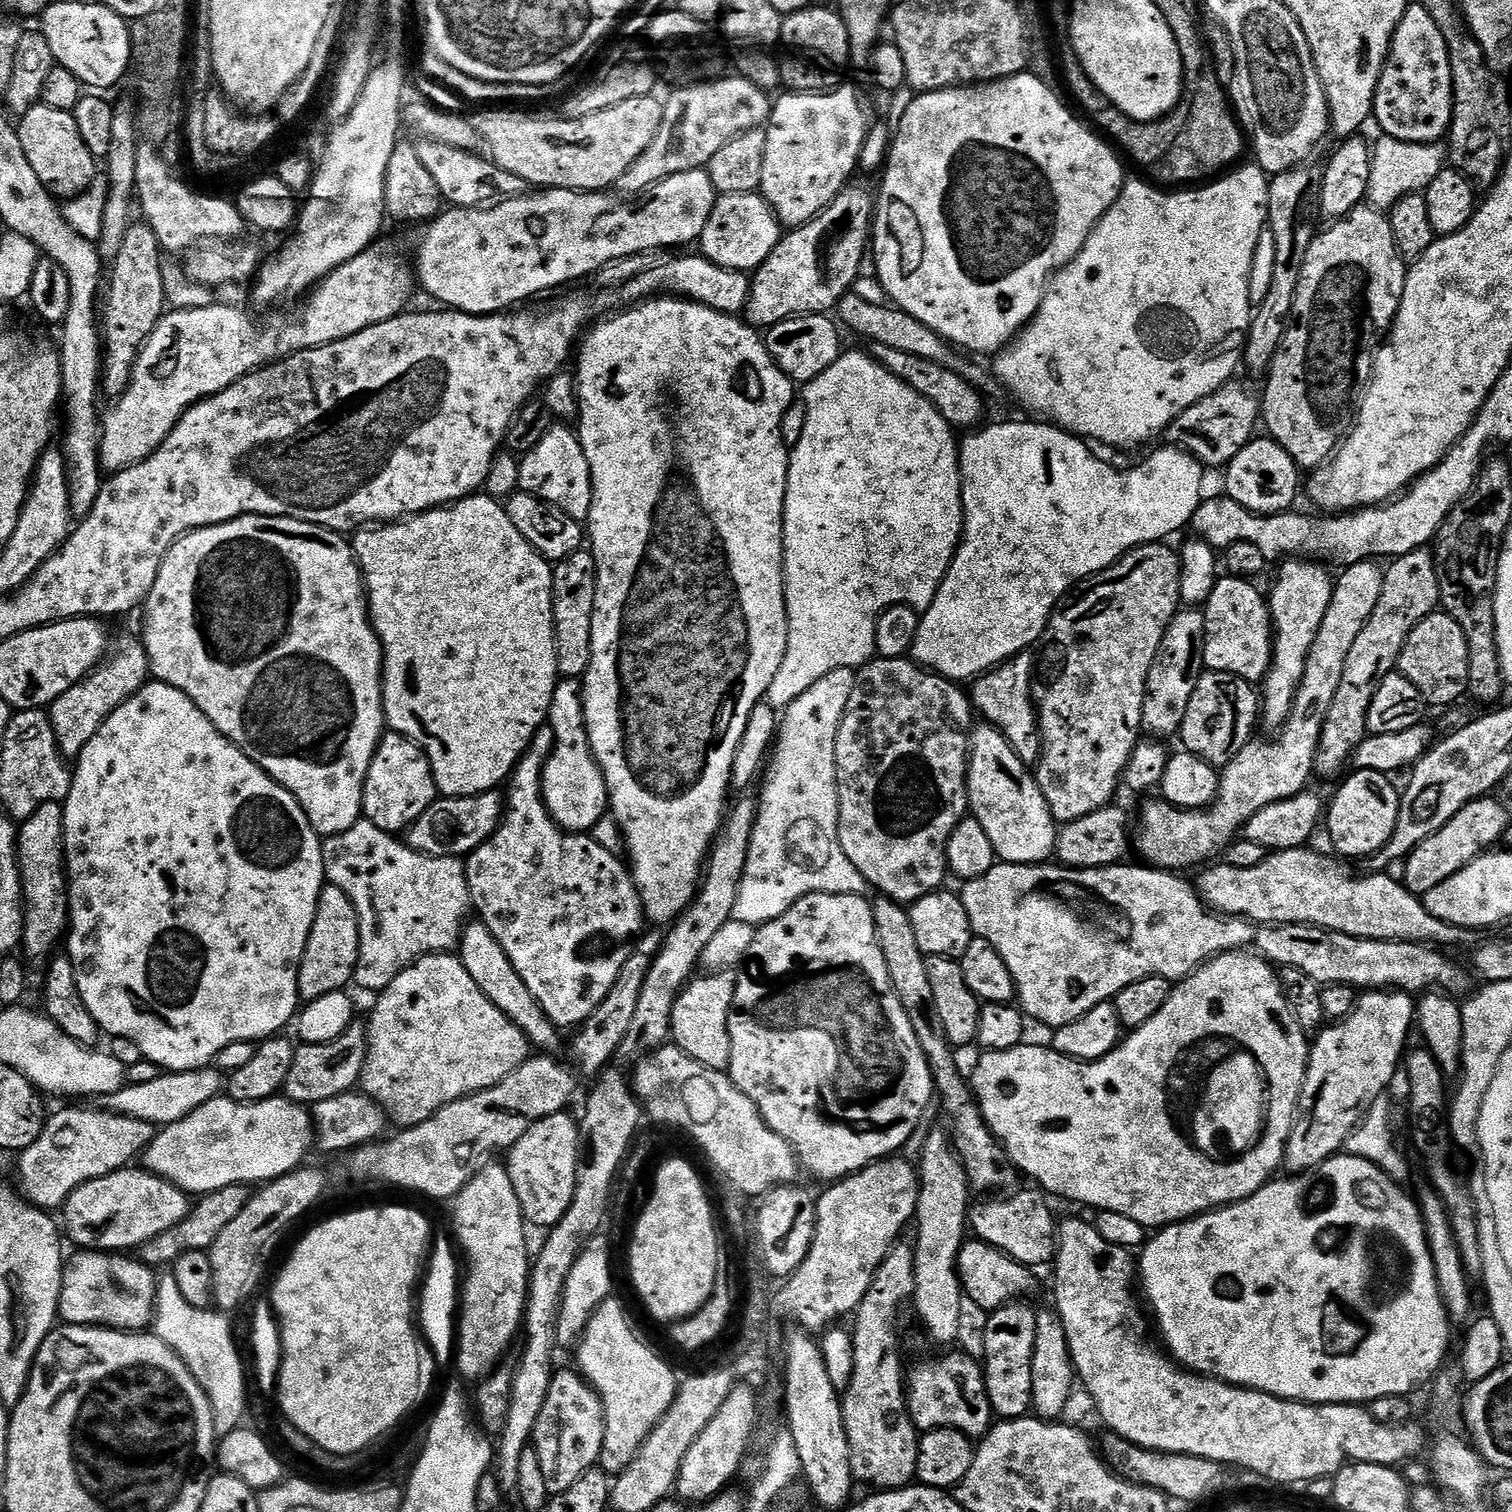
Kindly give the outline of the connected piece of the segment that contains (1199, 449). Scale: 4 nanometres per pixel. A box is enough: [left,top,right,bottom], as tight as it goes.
[1166,382,1258,468]

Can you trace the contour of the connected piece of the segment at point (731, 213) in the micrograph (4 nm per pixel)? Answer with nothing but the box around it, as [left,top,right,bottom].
[699,191,782,273]

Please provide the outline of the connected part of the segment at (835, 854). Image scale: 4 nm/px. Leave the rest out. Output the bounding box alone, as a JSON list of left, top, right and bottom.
[732,669,865,926]

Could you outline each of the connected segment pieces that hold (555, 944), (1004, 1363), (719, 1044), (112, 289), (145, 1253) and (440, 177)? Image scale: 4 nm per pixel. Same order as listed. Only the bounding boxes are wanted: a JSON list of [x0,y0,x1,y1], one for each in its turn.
[[466,726,646,1030],[982,1302,1035,1420],[670,970,736,1072],[102,222,166,398],[138,1184,250,1270],[416,142,530,208]]

